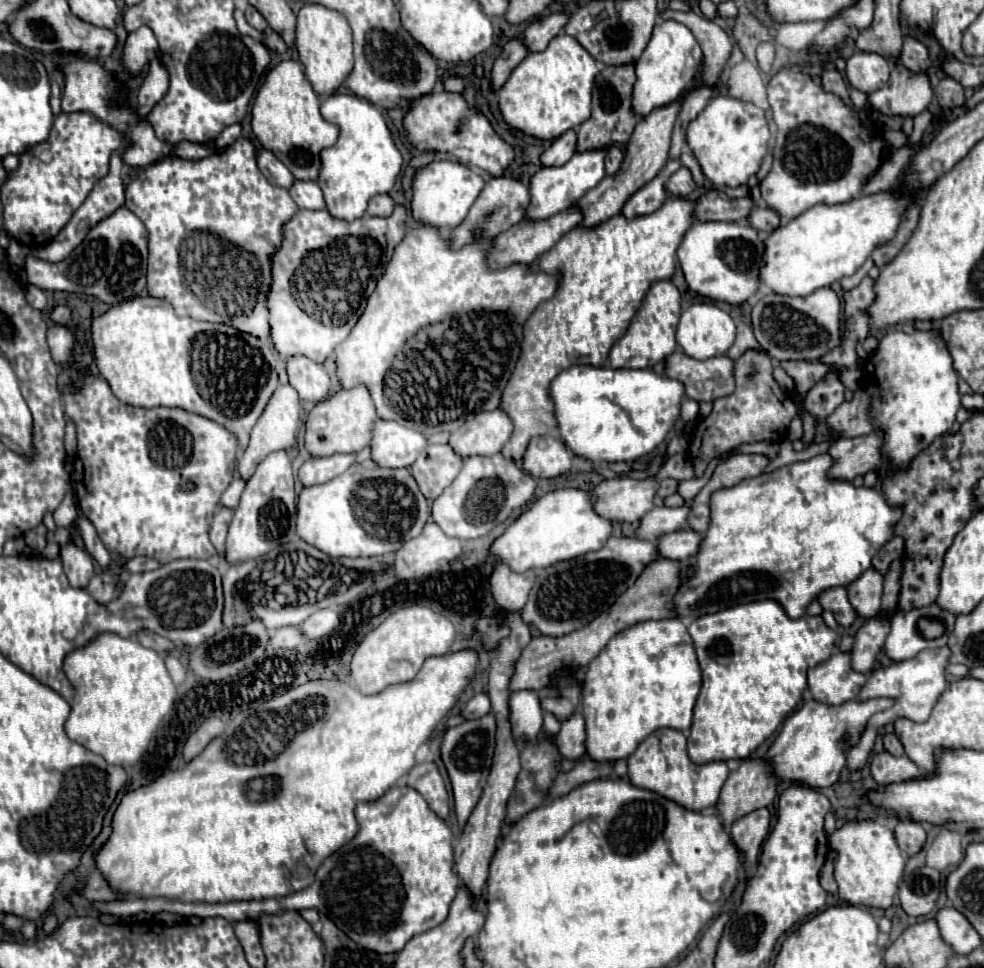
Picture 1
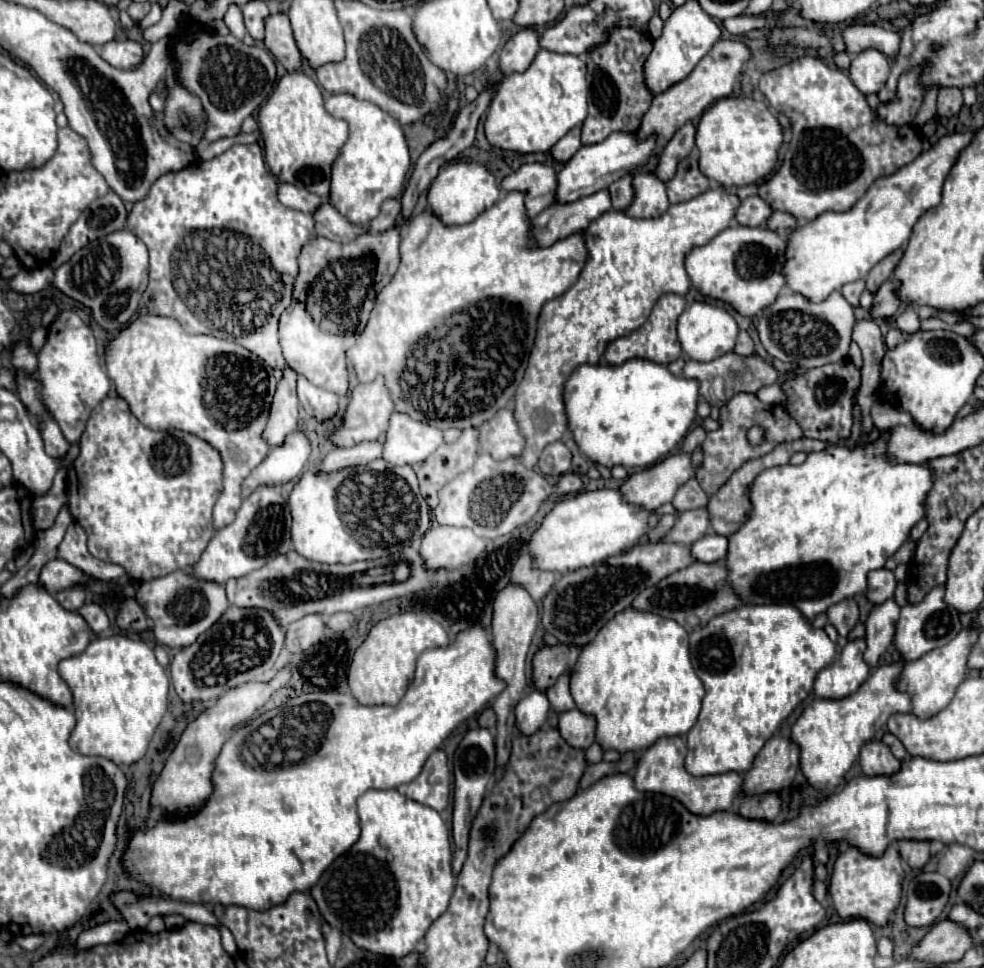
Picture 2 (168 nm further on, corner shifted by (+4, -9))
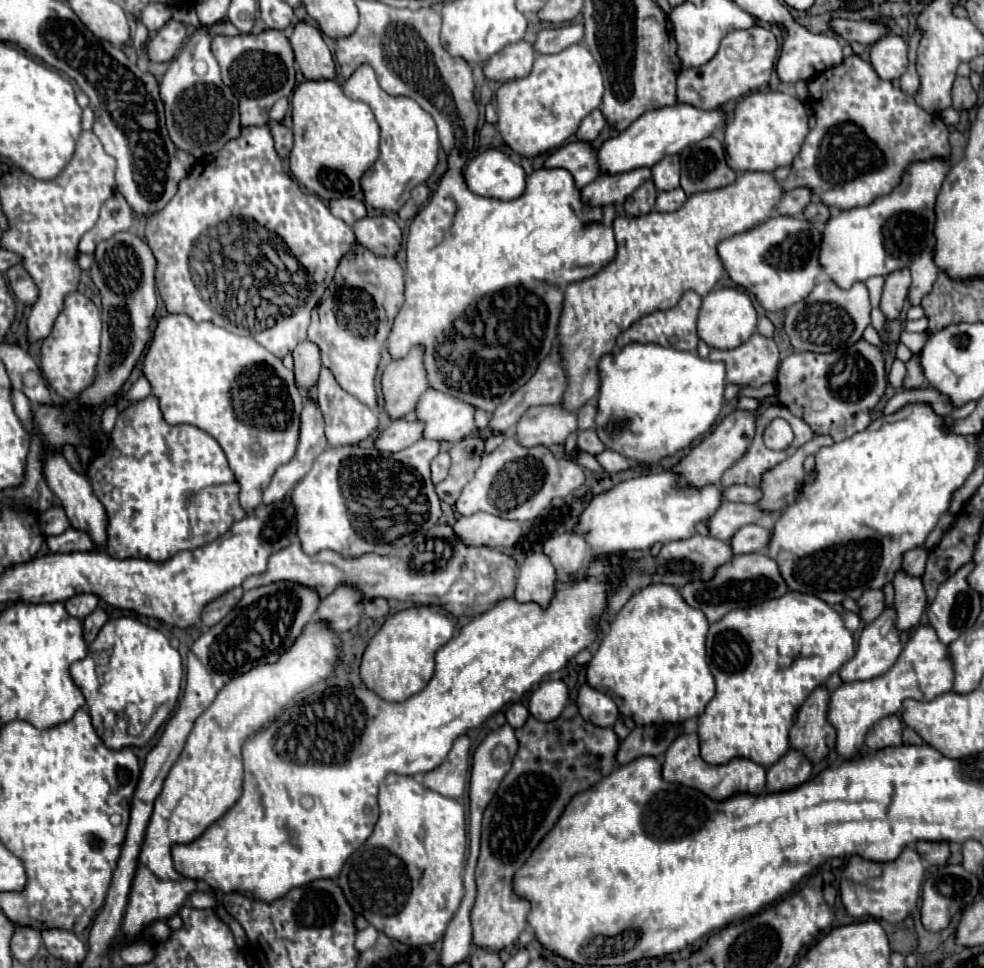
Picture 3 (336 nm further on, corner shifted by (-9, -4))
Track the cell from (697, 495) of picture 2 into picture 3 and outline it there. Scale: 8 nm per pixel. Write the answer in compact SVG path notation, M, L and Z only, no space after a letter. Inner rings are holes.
M731 485L723 489L725 501L739 501L739 503L757 503L761 497L759 487L749 487L749 485Z

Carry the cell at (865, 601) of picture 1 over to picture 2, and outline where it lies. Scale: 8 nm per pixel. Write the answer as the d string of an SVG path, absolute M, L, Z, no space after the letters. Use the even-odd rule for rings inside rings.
M880 568L880 570L872 570L870 578L868 578L868 588L866 588L866 598L870 604L878 604L878 602L886 602L888 598L894 596L894 588L896 588L896 578L894 572Z

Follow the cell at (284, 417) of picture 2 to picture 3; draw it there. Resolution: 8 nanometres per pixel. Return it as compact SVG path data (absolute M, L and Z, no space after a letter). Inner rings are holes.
M301 341L295 349L293 349L293 359L295 359L295 377L297 377L297 385L303 391L309 391L311 385L317 381L319 377L319 369L321 369L321 357L319 357L319 347L311 345L311 341Z

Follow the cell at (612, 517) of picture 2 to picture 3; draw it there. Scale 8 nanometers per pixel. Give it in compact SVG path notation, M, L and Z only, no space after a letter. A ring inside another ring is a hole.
M675 471L649 473L615 485L611 491L593 497L591 505L583 511L577 533L585 535L591 545L593 557L609 553L645 551L655 543L669 543L693 537L697 523L709 523L711 515L721 507L723 489L719 485L693 487L683 481Z

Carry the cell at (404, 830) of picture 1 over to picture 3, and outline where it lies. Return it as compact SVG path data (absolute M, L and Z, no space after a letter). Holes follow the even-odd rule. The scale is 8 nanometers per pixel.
M387 775L381 785L379 785L379 821L371 833L371 837L347 859L341 875L339 875L339 887L343 889L349 905L353 907L353 911L357 915L363 915L375 929L379 929L381 933L385 933L391 939L397 939L405 945L427 945L427 943L435 943L437 939L443 937L447 923L451 921L451 917L455 915L455 911L459 909L461 897L463 897L463 881L461 881L461 871L465 867L465 847L467 847L467 835L465 835L465 807L451 797L443 797L437 791L425 789L415 777L403 777L403 775Z

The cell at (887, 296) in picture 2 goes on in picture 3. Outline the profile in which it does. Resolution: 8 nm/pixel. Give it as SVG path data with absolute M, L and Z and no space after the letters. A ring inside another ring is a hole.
M933 251L921 253L913 263L911 263L911 275L913 275L913 283L909 289L909 299L913 305L919 305L921 299L933 289L933 283L937 279L937 275L941 273L939 267L933 261Z

